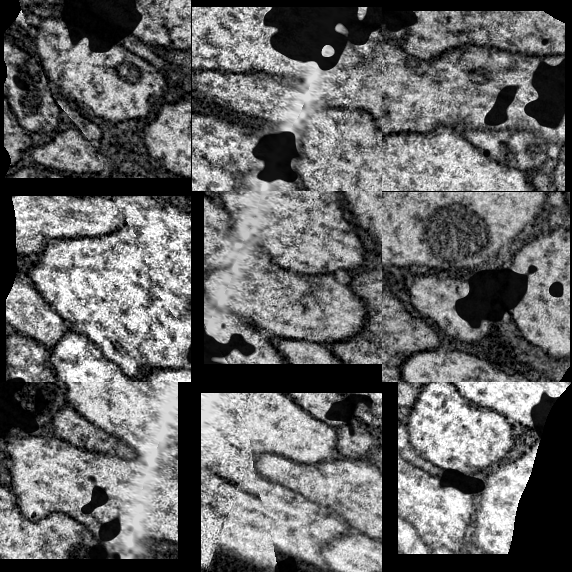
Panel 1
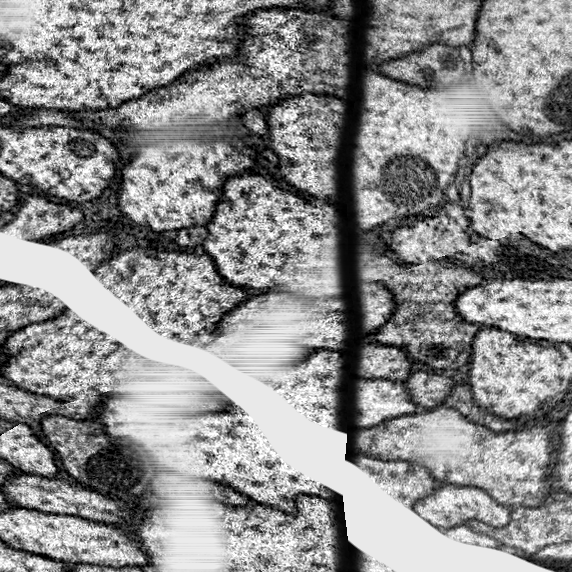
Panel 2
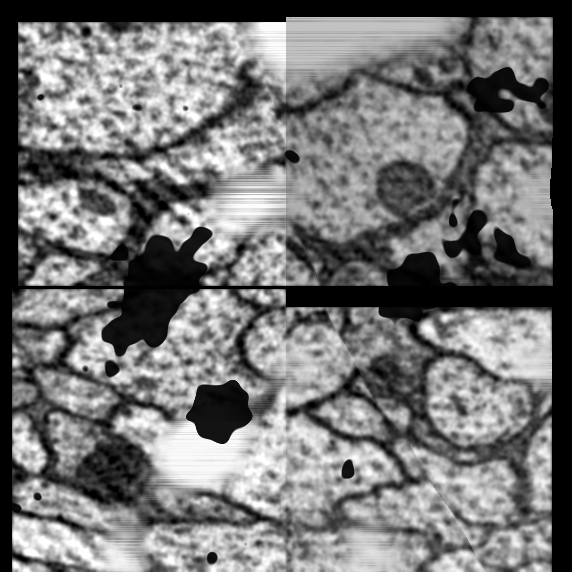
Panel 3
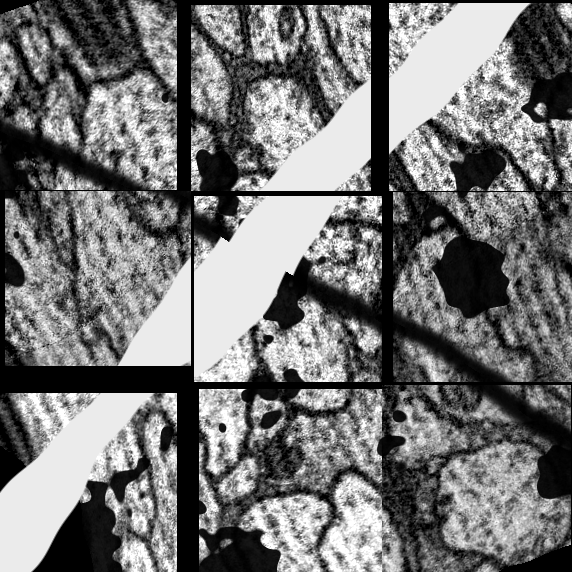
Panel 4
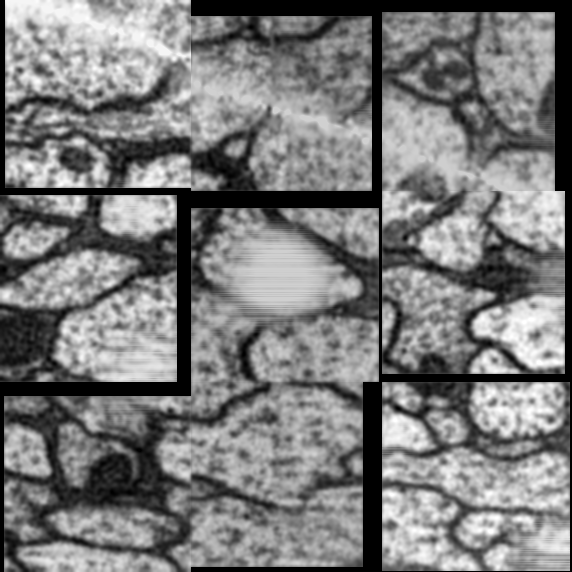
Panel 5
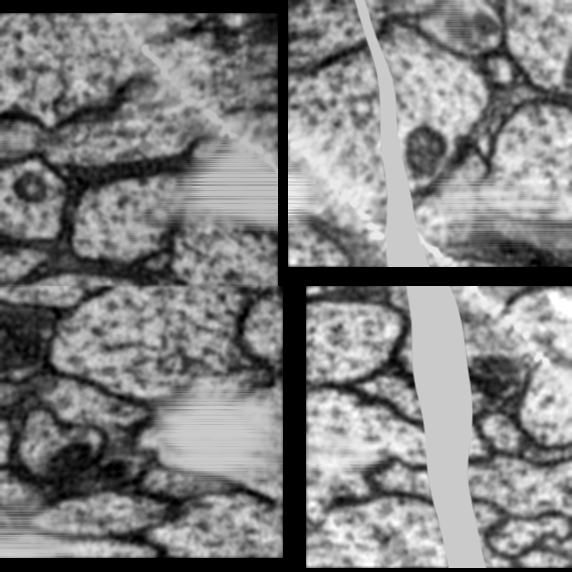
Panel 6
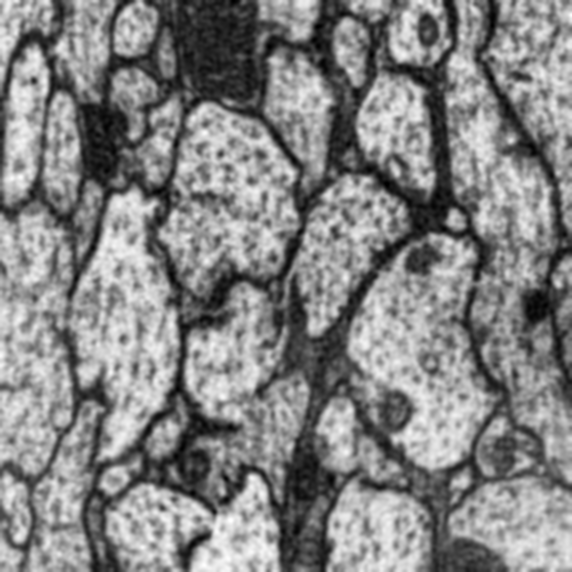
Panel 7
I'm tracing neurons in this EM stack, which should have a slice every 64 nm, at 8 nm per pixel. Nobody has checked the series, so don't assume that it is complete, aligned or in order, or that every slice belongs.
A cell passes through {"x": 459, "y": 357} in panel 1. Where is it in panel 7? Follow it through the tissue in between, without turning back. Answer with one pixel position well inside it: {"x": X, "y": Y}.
{"x": 240, "y": 569}

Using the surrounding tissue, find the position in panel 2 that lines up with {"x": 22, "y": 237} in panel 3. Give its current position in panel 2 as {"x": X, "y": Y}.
{"x": 7, "y": 182}

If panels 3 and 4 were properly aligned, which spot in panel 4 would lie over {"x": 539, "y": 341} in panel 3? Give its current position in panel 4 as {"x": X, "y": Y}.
{"x": 377, "y": 565}

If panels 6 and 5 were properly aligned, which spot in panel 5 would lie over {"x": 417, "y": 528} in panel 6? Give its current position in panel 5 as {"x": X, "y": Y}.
{"x": 418, "y": 515}

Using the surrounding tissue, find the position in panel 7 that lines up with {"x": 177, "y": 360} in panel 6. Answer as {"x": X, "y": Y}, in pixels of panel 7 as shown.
{"x": 215, "y": 202}

